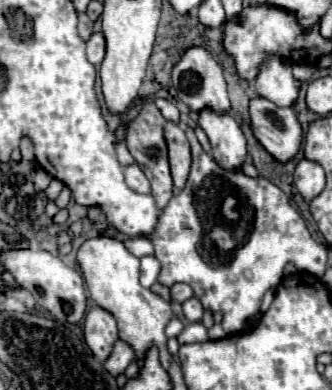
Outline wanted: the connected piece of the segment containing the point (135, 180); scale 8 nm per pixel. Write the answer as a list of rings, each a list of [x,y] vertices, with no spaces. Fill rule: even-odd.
[[[137,164],[125,168],[125,182],[137,194],[149,194],[151,192],[151,184],[149,184],[149,180],[145,178],[145,174],[141,172],[141,168]]]

